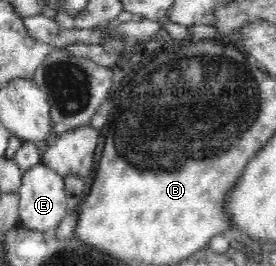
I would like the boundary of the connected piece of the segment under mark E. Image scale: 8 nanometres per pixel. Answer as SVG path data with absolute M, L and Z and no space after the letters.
M37 163L23 173L17 194L19 194L18 214L20 215L20 223L28 230L52 231L68 214L63 177L43 163Z

